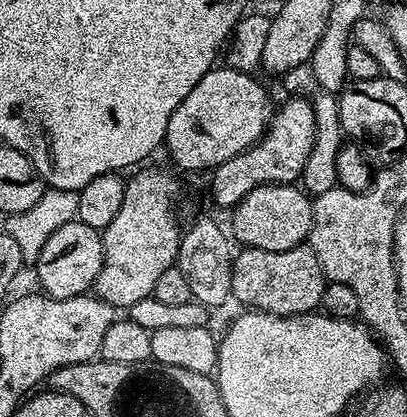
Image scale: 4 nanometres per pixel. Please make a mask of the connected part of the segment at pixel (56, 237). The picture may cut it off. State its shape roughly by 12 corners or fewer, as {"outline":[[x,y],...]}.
{"outline":[[79,221],[51,232],[35,263],[51,298],[93,290],[102,231]]}

